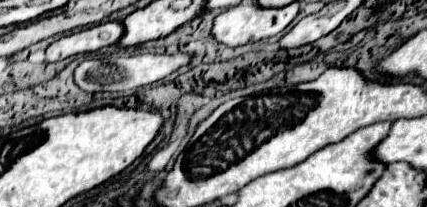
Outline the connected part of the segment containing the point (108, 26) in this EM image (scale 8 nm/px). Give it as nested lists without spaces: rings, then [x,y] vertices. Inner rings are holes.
[[[103,21],[99,25],[87,27],[83,31],[77,31],[53,41],[45,51],[45,61],[53,63],[81,53],[95,53],[103,47],[113,45],[121,35],[123,35],[121,21]]]

